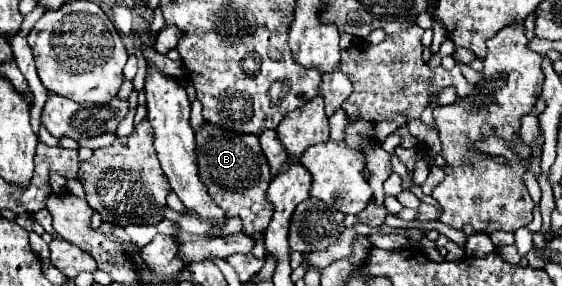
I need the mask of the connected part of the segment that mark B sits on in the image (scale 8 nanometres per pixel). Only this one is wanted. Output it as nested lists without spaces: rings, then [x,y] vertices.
[[[210,123],[196,133],[198,167],[202,181],[206,183],[210,197],[226,211],[228,217],[242,217],[244,233],[266,231],[272,219],[272,207],[266,201],[266,189],[270,185],[270,165],[262,155],[256,135],[234,135]]]

